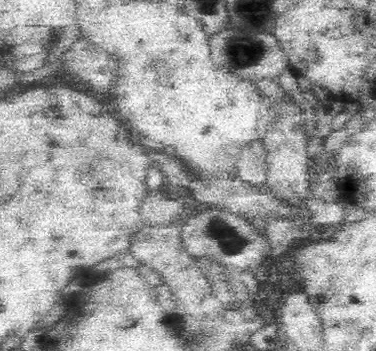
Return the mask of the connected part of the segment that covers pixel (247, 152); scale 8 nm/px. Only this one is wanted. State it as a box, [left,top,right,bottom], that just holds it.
[236,141,266,188]

